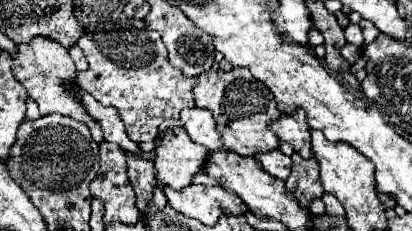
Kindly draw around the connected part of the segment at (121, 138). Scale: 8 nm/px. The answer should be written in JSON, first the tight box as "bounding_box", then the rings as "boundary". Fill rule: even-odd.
{"bounding_box":[73,87,155,161],"boundary":[[[73,87],[73,91],[79,95],[81,103],[87,107],[87,111],[91,113],[91,117],[95,121],[99,121],[103,133],[105,133],[105,141],[111,141],[111,143],[117,143],[119,147],[123,147],[123,151],[129,151],[141,159],[147,159],[147,161],[153,161],[155,159],[155,151],[151,153],[145,153],[139,149],[137,143],[133,143],[127,133],[125,133],[125,127],[123,127],[123,121],[119,119],[117,111],[113,107],[103,107],[99,105],[99,101],[95,101],[91,95],[87,95],[85,91],[81,91],[79,87]]]}

